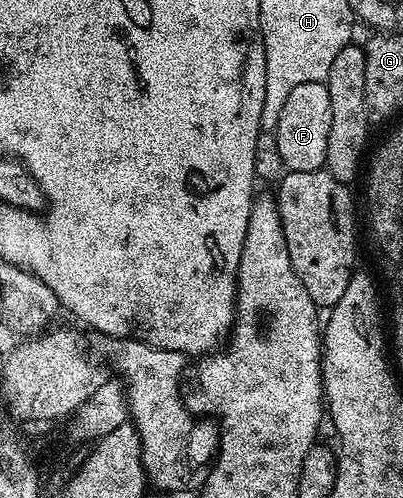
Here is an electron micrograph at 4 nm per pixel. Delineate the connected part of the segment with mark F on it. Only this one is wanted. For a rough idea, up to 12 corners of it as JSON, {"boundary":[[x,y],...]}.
{"boundary":[[298,84],[278,112],[288,172],[325,169],[330,92]]}

